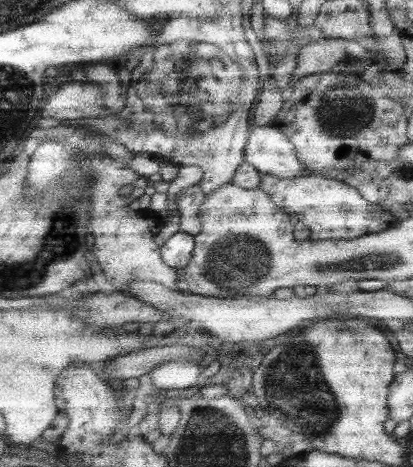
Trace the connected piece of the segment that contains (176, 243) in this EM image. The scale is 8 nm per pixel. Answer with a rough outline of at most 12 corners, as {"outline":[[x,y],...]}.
{"outline":[[176,232],[164,246],[164,262],[180,272],[194,258],[196,236]]}

